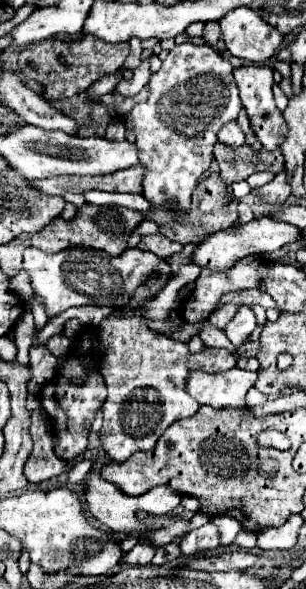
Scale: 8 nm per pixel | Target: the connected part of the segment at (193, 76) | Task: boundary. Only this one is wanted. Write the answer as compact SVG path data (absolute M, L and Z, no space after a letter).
M176 45L146 83L150 97L118 117L136 135L136 145L142 153L140 165L146 169L144 197L150 205L164 207L176 203L180 211L190 209L192 191L214 159L212 151L218 143L218 131L226 123L236 121L242 109L232 71L230 61L208 45Z

